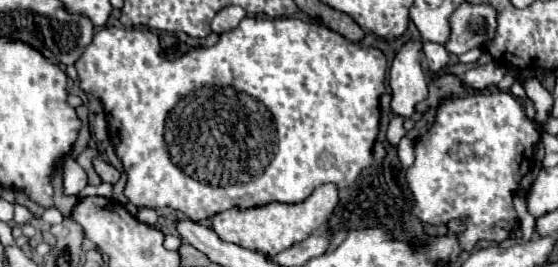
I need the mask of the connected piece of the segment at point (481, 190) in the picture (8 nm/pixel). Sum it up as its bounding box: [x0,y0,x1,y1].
[407,93,541,251]

